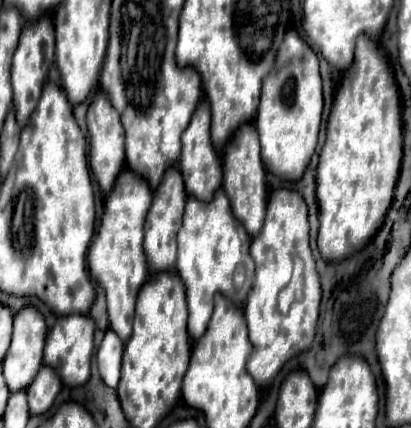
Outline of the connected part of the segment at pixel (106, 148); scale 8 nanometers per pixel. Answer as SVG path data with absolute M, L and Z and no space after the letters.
M96 94L94 102L88 108L88 132L90 132L90 168L102 192L108 194L114 188L118 174L124 170L126 152L124 152L124 128L120 124L120 114L112 108L106 94Z

